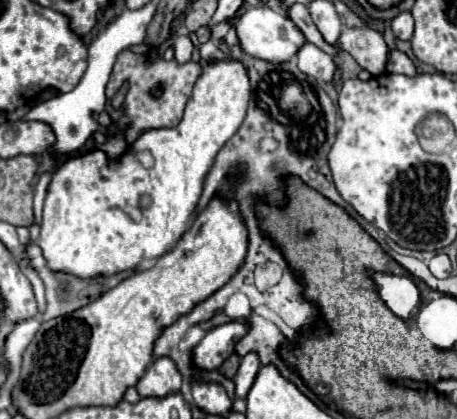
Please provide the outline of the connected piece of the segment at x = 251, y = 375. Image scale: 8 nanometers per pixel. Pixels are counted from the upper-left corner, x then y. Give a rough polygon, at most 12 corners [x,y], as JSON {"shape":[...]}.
{"shape":[[254,352],[242,358],[234,376],[236,398],[246,398],[258,370]]}

